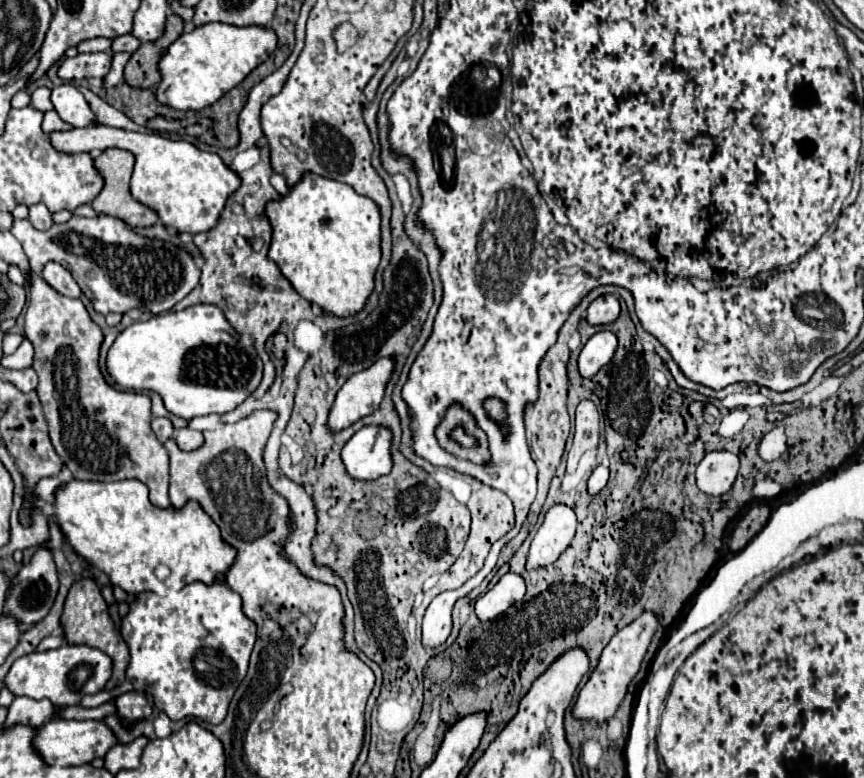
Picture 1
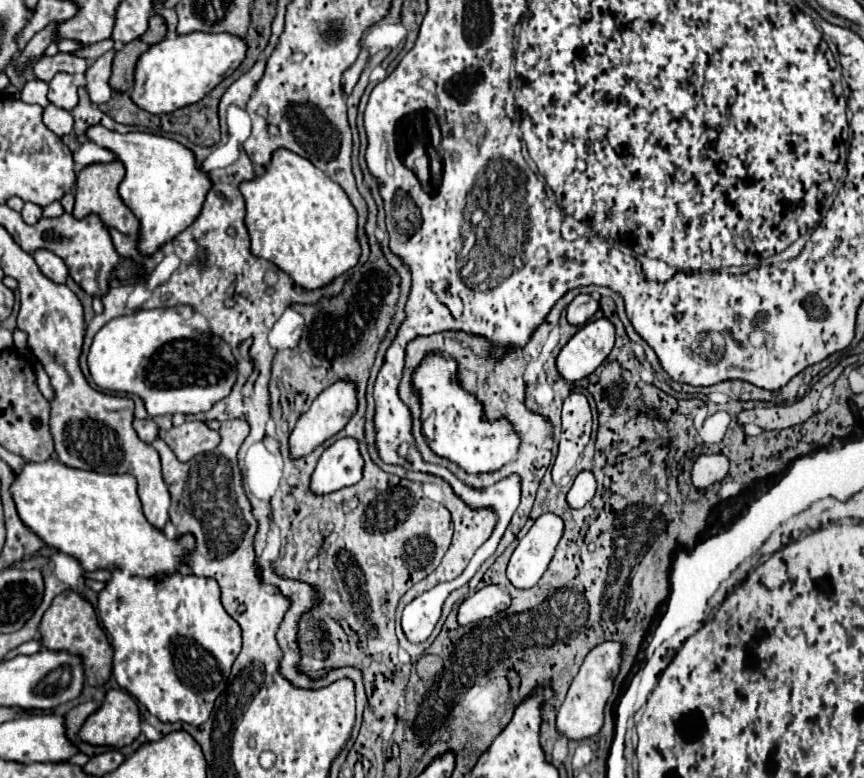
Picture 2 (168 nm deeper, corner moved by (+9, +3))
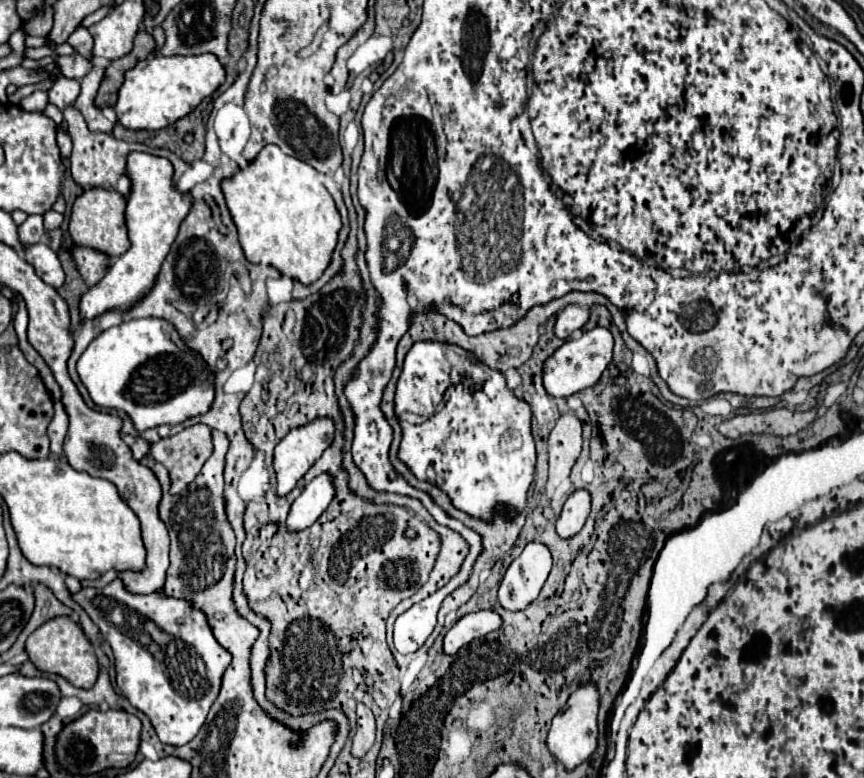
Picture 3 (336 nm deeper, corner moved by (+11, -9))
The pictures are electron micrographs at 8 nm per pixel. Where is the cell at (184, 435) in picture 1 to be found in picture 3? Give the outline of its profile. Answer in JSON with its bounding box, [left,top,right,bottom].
[149,424,211,494]

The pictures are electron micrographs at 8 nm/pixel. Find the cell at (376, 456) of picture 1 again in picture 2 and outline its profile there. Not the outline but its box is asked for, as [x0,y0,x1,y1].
[311,436,363,494]

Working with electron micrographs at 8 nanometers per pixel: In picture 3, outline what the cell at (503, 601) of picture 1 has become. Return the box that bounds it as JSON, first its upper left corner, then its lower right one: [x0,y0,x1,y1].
[443,610,501,654]

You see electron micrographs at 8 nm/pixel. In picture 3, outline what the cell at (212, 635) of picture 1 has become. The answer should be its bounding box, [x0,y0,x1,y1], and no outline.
[71,578,231,746]

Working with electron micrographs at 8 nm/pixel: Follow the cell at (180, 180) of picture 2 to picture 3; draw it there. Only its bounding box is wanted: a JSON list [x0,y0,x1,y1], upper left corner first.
[79,152,191,320]

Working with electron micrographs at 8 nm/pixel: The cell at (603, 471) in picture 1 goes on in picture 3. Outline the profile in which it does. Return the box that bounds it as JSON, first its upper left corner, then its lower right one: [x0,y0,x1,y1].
[557,490,591,540]

